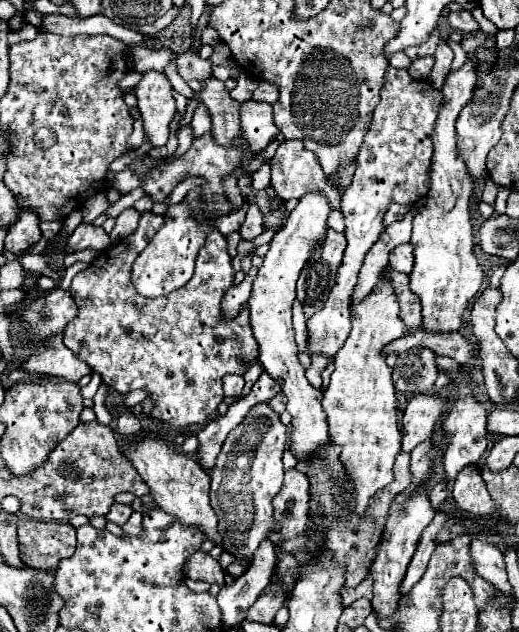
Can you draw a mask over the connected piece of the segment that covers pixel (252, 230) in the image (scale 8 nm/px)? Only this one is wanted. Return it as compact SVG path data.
M251 203L251 205L247 205L247 215L239 227L239 233L241 233L241 239L251 241L259 235L259 231L261 231L261 211L255 203Z

